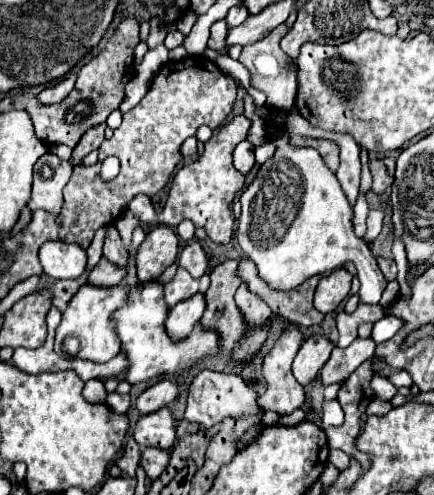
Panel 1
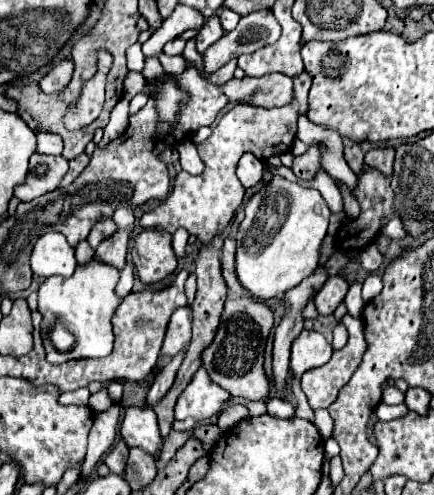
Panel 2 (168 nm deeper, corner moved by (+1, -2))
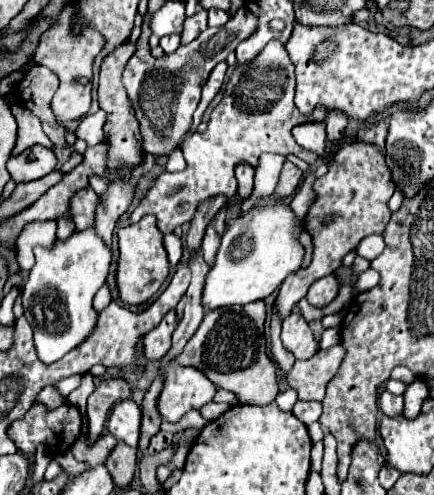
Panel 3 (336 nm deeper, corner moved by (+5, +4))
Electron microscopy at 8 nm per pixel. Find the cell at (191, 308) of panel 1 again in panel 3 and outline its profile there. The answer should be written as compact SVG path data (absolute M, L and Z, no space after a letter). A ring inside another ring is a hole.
M170 310L164 316L164 320L144 336L144 354L148 360L160 360L170 350L176 324L178 324L176 310Z

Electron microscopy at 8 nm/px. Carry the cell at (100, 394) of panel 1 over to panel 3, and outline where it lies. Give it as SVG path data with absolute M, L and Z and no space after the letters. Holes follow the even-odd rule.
M48 386L48 388L44 388L44 390L36 396L36 402L48 404L48 408L58 408L58 406L66 404L66 398L64 398L54 386Z

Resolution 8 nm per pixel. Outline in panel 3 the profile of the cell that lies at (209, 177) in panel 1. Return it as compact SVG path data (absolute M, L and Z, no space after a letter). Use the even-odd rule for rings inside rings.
M278 40L268 42L268 46L260 52L260 56L248 66L236 66L234 74L226 84L222 102L212 110L206 132L194 132L182 144L182 152L188 162L186 170L160 174L156 178L156 184L148 190L146 198L132 212L130 220L136 224L142 216L154 214L158 218L158 228L162 234L168 234L176 226L192 222L200 202L214 198L218 194L232 198L238 190L236 176L234 176L236 164L250 162L252 166L256 166L264 150L270 150L270 154L282 154L282 156L296 154L298 158L306 160L310 166L316 164L318 156L298 146L290 130L292 126L302 122L324 120L326 110L316 110L312 118L304 118L294 104L294 88L296 88L294 64L286 48Z

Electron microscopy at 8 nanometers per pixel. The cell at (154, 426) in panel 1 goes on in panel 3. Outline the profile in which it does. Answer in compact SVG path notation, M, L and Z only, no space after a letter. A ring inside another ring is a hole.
M130 398L118 402L106 422L106 428L116 440L126 442L128 446L138 446L140 440L140 424L142 424L142 410L140 406Z

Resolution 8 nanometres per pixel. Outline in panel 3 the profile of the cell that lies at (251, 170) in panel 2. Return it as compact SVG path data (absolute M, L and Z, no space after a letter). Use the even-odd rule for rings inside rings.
M246 162L236 166L236 178L238 178L238 196L248 198L254 190L254 168Z

